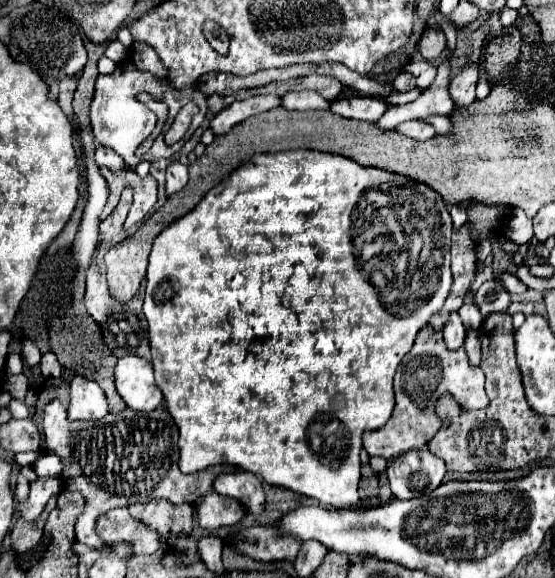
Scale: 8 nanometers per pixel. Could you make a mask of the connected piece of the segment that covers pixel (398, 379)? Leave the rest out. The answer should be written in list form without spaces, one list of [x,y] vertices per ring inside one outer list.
[[[432,325],[422,327],[422,331],[416,335],[414,347],[400,361],[400,367],[394,375],[394,393],[396,407],[390,421],[382,429],[364,433],[364,449],[370,457],[384,457],[390,461],[410,449],[426,447],[444,423],[434,411],[438,397],[444,393],[452,395],[462,411],[488,407],[482,369],[470,365],[464,347],[448,349],[442,339],[442,331],[434,331]]]

